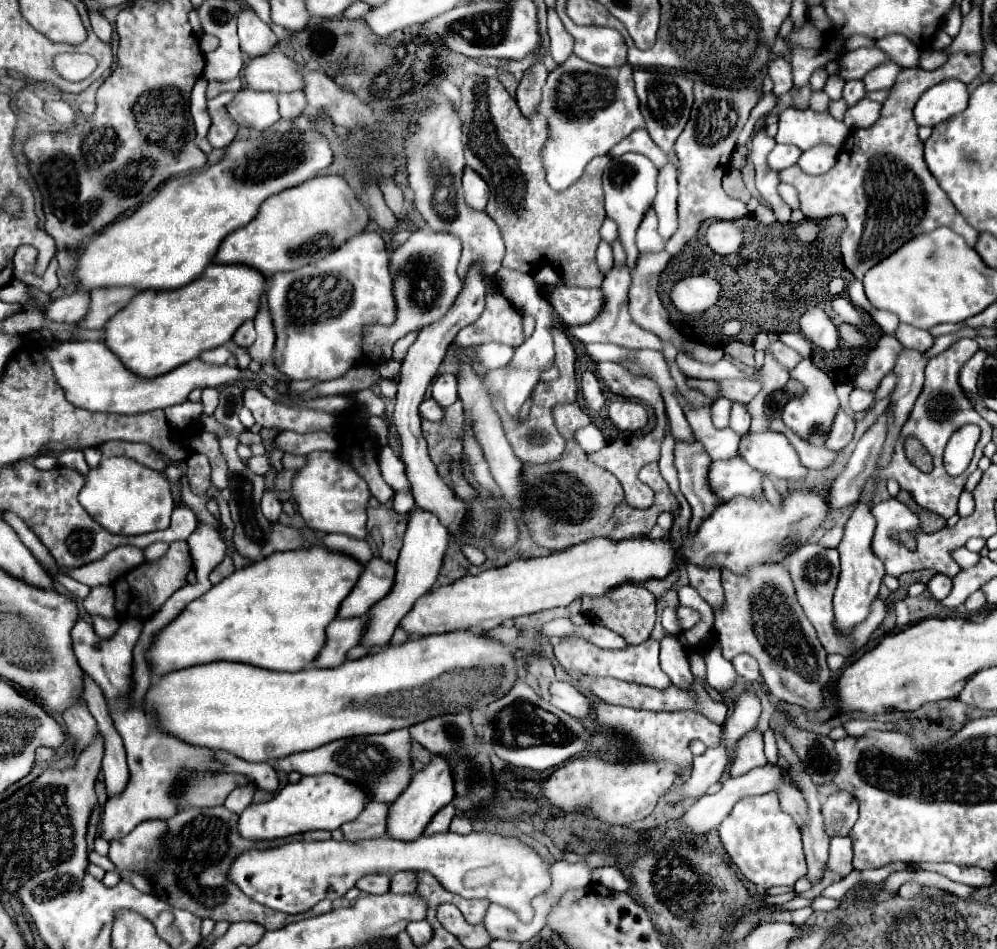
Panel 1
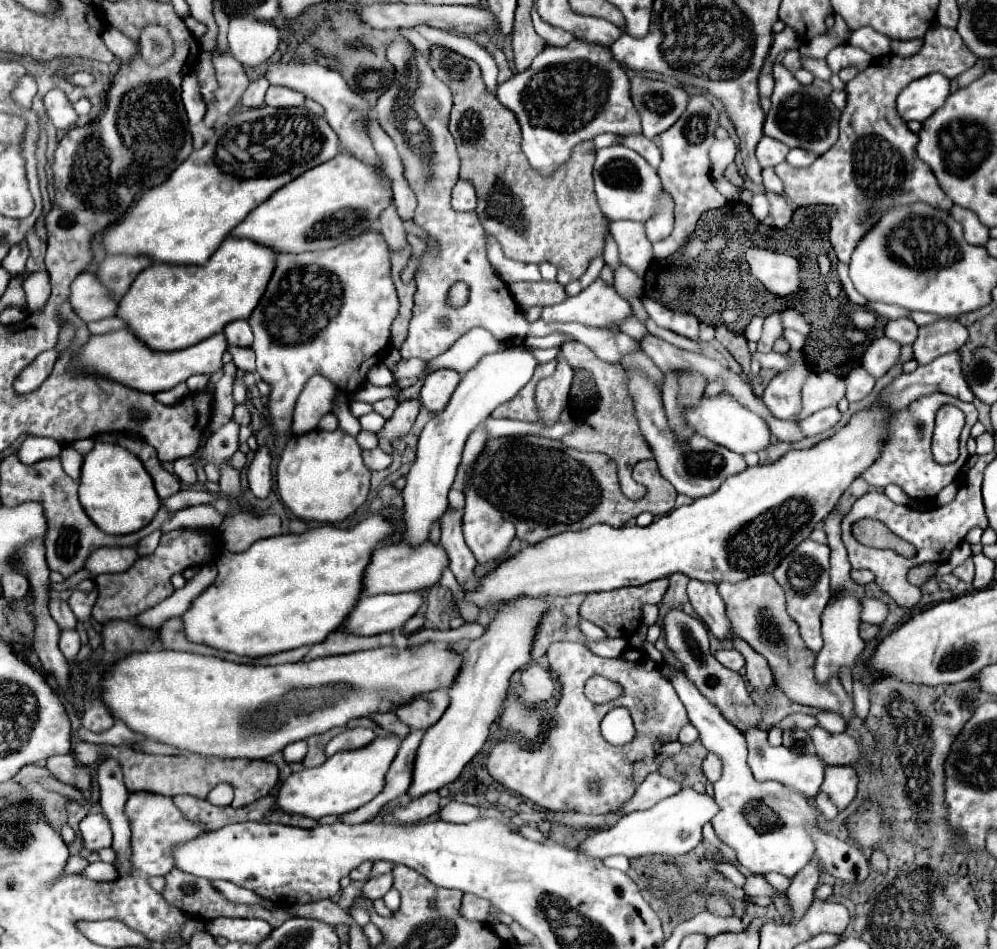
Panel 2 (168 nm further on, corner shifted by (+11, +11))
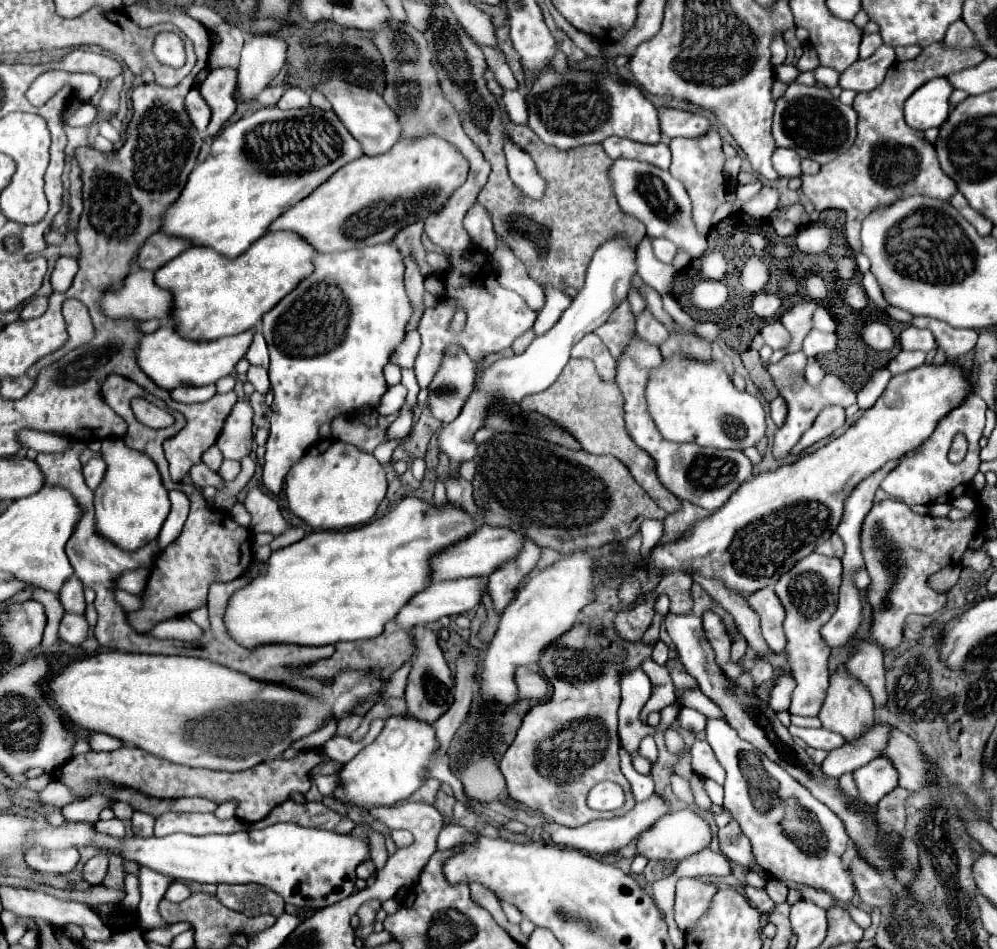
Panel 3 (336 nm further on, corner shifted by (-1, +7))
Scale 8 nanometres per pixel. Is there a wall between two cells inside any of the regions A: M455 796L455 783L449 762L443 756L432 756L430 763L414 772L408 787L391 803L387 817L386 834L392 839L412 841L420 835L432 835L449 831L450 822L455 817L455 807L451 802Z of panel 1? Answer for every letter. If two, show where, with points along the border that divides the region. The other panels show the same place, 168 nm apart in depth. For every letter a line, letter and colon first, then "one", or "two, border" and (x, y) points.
A: two, border (450, 802), (427, 823), (423, 833)

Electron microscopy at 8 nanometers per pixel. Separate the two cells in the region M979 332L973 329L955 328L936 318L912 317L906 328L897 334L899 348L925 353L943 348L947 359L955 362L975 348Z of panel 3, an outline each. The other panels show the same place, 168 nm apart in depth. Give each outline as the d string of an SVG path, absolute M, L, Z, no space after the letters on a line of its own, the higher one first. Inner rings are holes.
M924 316L912 317L910 325L916 328L927 329L935 336L938 348L943 348L947 359L955 362L964 354L975 348L979 337L979 332L973 329L955 328L936 318Z
M907 324L906 328L897 334L897 344L899 348L908 351L923 351L925 353L938 348L935 336L930 330L916 328L910 324Z

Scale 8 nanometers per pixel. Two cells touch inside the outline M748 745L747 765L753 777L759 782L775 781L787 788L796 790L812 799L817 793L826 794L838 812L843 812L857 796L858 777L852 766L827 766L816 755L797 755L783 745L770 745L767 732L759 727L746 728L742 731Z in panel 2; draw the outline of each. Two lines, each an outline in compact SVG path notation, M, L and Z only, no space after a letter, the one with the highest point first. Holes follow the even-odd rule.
M759 727L746 728L742 733L748 745L747 765L757 781L775 781L796 790L809 799L816 797L822 780L824 780L826 768L822 760L818 759L816 755L797 755L783 745L770 745L767 741L767 732Z
M827 766L819 793L826 794L838 812L843 812L857 796L858 777L852 766Z

